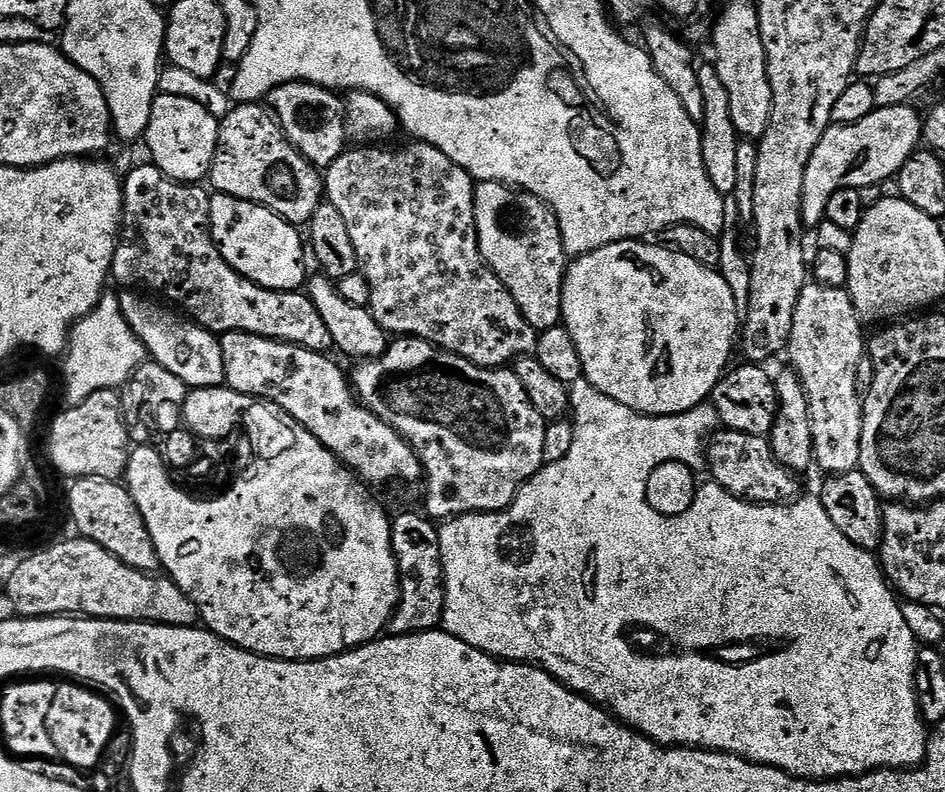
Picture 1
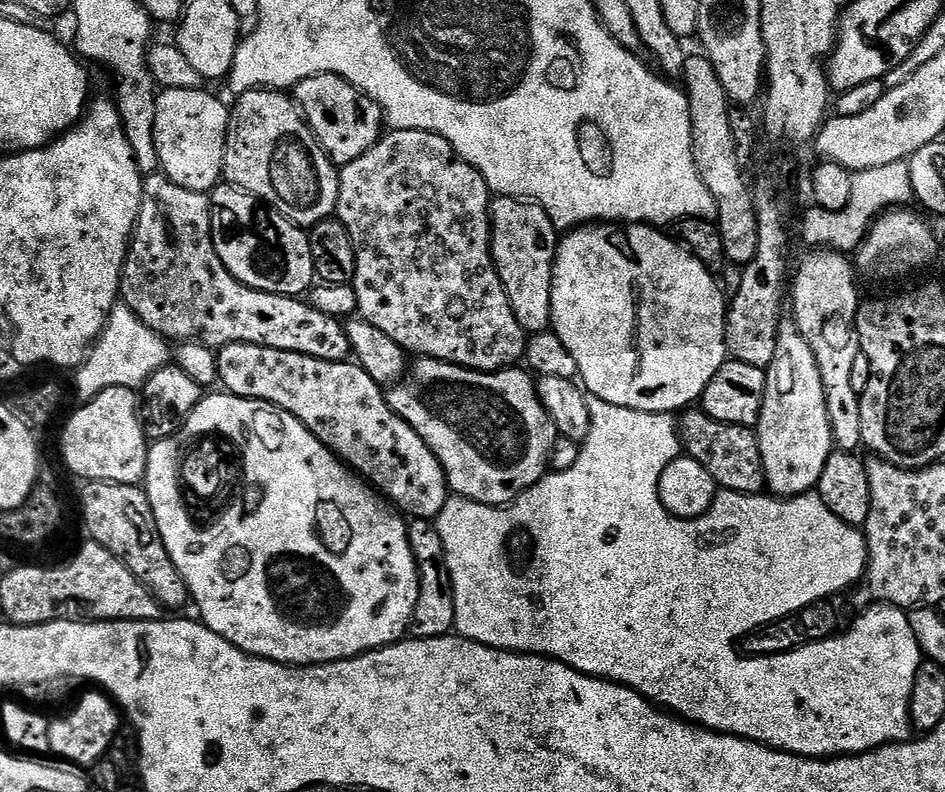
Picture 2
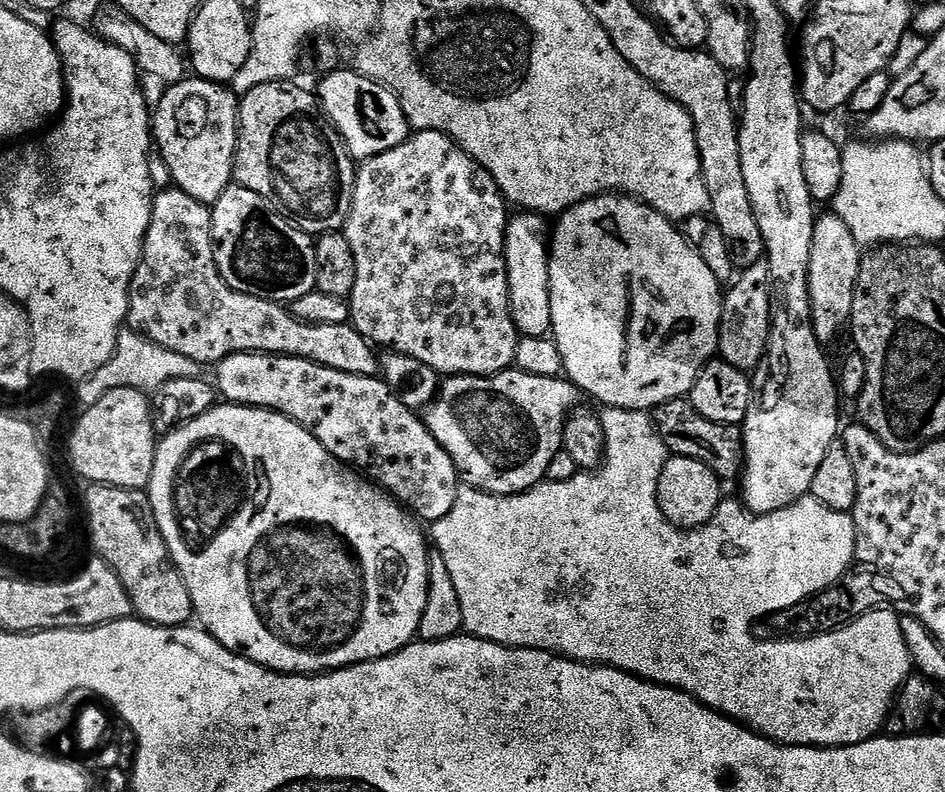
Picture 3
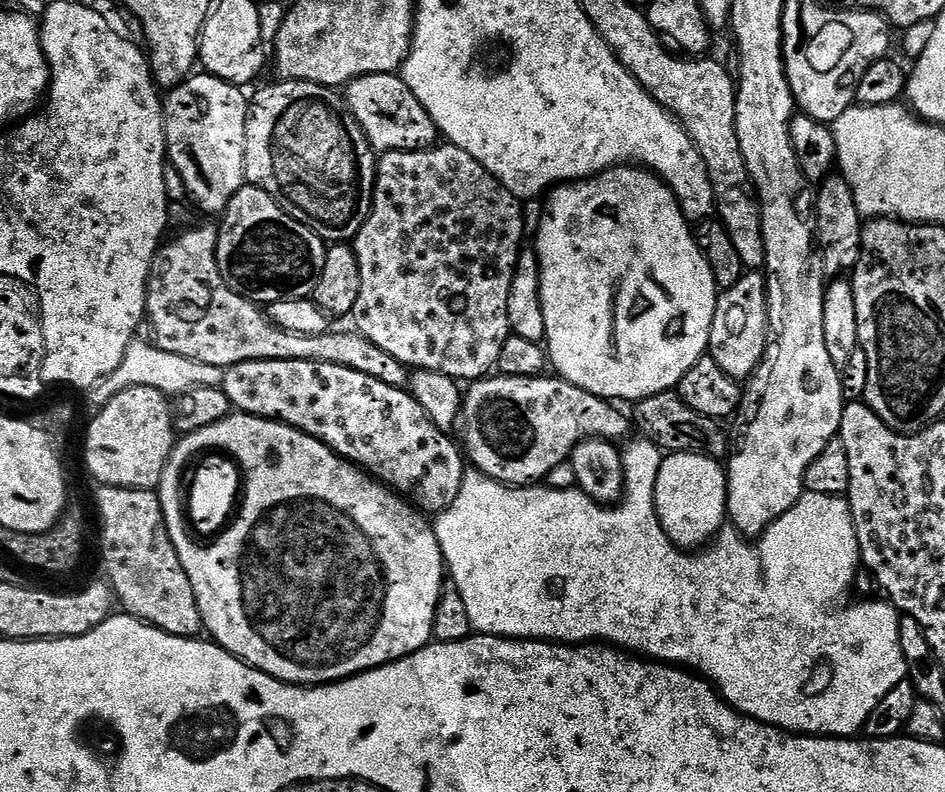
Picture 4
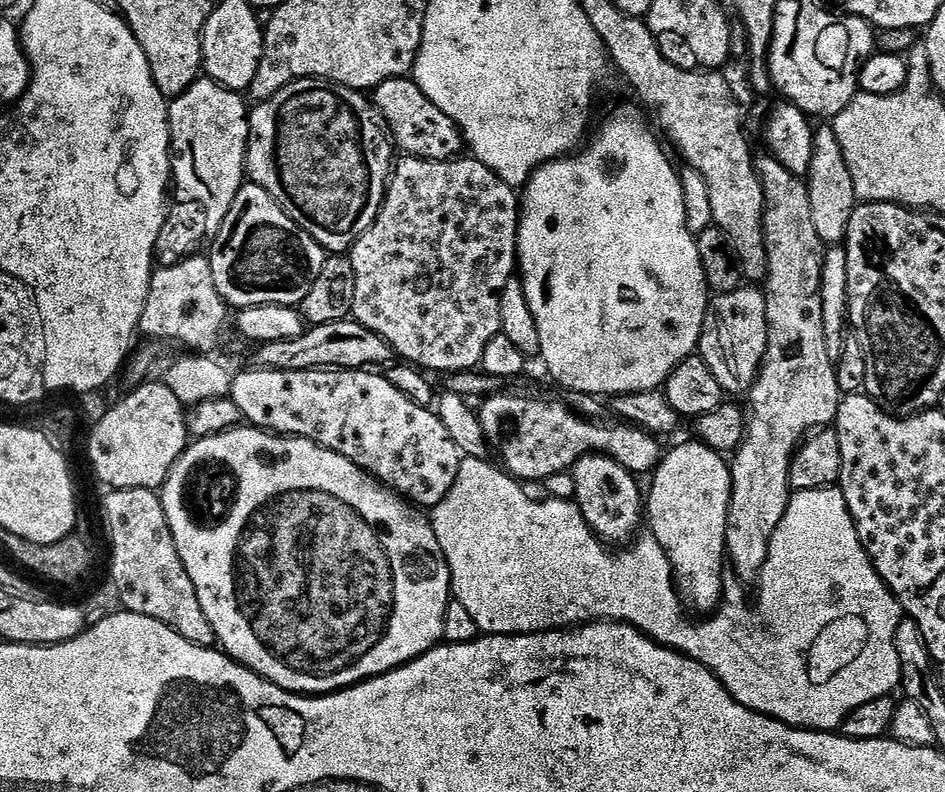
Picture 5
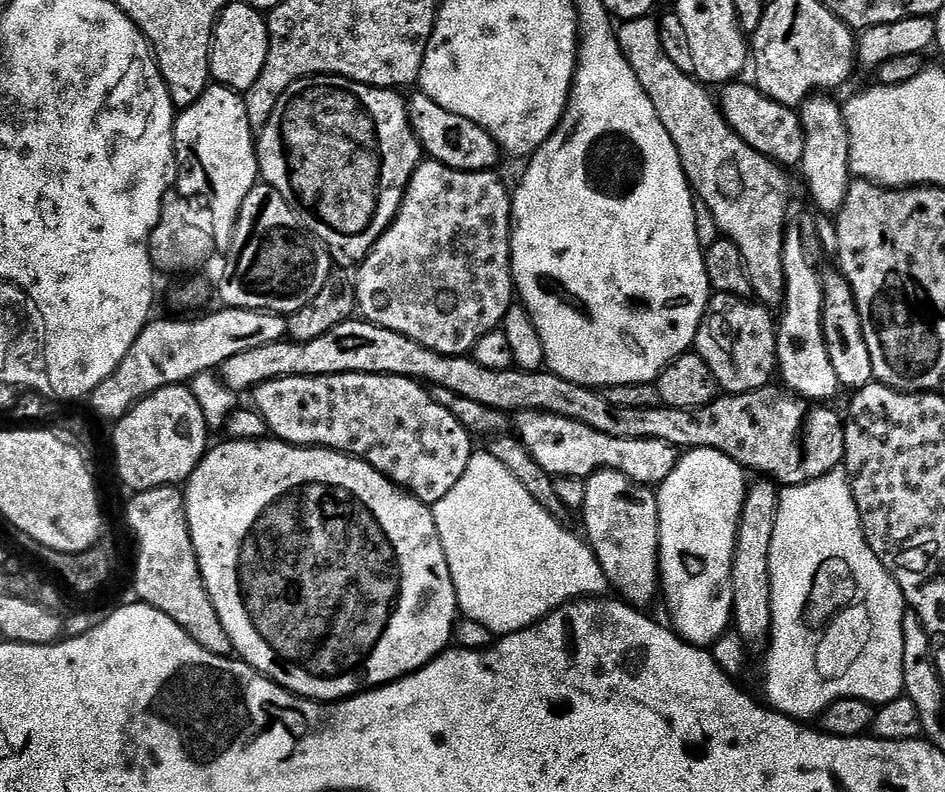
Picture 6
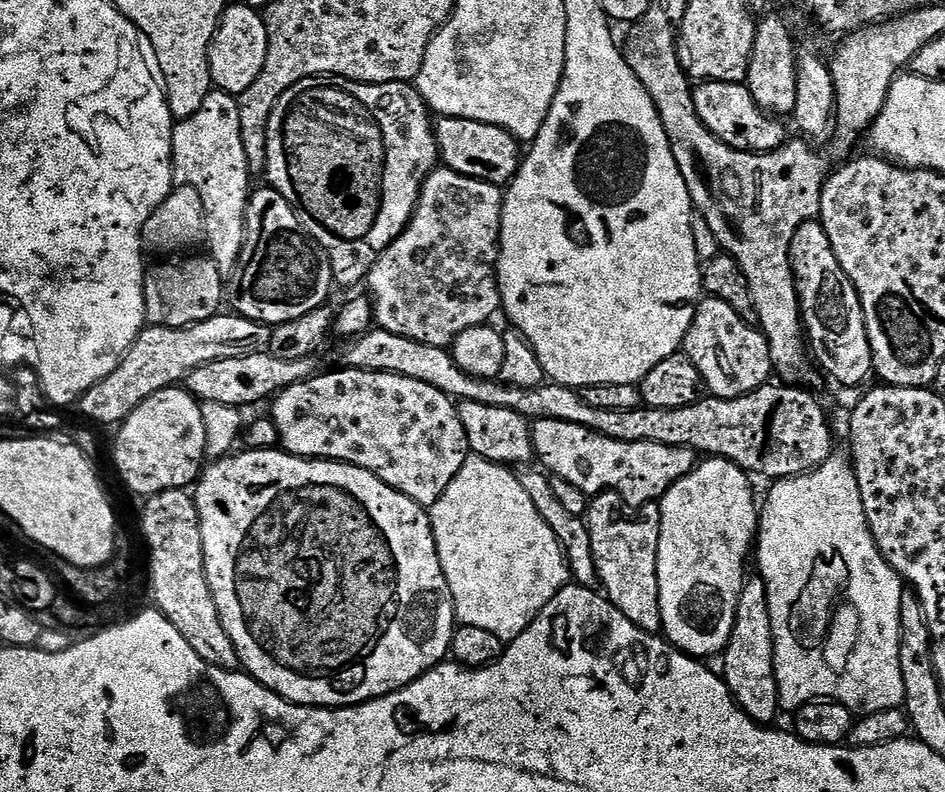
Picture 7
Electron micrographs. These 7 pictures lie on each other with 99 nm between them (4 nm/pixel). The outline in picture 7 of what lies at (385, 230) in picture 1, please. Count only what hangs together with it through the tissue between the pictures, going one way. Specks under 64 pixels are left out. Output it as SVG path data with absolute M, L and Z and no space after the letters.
M443 166L437 167L435 172L430 173L422 186L416 208L412 212L412 221L404 228L404 233L381 254L378 262L374 262L374 266L368 272L366 288L369 288L367 291L370 293L372 301L375 323L390 334L398 334L402 338L410 338L414 342L426 342L426 346L438 346L439 348L448 348L456 341L456 336L466 330L487 325L491 321L488 319L495 312L501 311L500 287L496 281L496 263L500 257L500 227L502 226L503 209L504 192L501 185L475 180Z

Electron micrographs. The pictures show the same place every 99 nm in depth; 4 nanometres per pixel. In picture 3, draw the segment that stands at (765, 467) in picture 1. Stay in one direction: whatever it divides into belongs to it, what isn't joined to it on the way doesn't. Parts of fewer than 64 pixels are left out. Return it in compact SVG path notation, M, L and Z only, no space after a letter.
M687 399L671 400L660 404L651 413L652 423L656 425L656 433L674 456L685 456L702 462L722 482L728 482L744 471L744 442L739 427L710 422L694 410Z

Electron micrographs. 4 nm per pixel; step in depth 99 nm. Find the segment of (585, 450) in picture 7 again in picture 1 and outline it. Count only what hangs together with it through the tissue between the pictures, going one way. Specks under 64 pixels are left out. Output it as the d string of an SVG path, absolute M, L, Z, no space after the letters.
M404 338L393 339L383 356L357 363L355 367L356 373L351 373L350 380L360 403L369 408L375 416L382 418L382 422L386 422L394 430L398 430L398 434L402 434L410 447L416 451L416 457L420 459L420 465L424 468L423 479L428 480L428 493L424 496L425 509L423 508L423 511L433 521L447 522L457 516L464 516L467 512L501 512L512 503L517 490L535 472L544 467L544 447L546 446L548 424L542 418L542 414L538 414L538 410L534 410L534 406L530 406L530 398L526 398L526 390L522 390L522 382L518 382L516 375L507 367L480 368L474 362L456 356L452 352L444 352L441 348L435 348L425 340Z

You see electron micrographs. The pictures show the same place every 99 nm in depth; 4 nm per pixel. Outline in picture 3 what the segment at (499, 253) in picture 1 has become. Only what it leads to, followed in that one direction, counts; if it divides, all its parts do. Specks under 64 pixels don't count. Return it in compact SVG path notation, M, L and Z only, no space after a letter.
M517 211L506 226L504 257L508 271L510 314L521 336L542 338L552 331L550 314L550 224L538 212Z

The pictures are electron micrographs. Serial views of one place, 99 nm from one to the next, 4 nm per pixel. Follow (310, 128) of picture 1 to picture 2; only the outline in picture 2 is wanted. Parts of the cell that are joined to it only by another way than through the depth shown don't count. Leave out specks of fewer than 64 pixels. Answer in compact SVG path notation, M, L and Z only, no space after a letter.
M318 74L314 78L306 78L294 89L294 99L304 114L312 132L316 135L316 141L324 147L326 154L337 166L343 166L354 162L354 158L362 158L366 150L370 150L385 135L386 121L384 111L377 100L371 100L365 92L360 92L350 82L343 80L341 76L334 74Z

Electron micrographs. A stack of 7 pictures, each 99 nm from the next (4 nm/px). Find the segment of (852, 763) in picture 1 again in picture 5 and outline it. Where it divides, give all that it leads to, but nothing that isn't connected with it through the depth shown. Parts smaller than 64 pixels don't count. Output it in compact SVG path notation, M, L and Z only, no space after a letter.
M461 459L458 478L454 482L450 494L446 494L446 498L442 498L442 502L430 512L432 529L442 546L448 569L452 575L453 597L460 600L462 606L466 606L466 611L470 614L470 618L474 618L476 627L481 633L489 636L531 636L534 632L568 630L573 626L589 622L629 624L637 628L639 632L643 632L645 636L650 637L656 644L660 644L664 648L673 648L683 656L689 656L702 666L711 668L713 674L726 686L728 693L752 712L760 712L763 716L773 716L774 719L781 720L791 728L807 728L810 732L836 732L844 721L859 708L883 696L892 696L895 688L901 687L902 677L900 655L896 649L896 632L900 628L902 609L900 603L896 601L895 594L889 588L880 588L880 584L884 580L876 580L876 567L872 565L872 559L868 557L868 552L858 538L856 524L852 521L852 515L846 506L846 498L840 493L839 487L815 488L791 493L786 514L782 518L778 530L774 530L774 538L770 538L770 554L766 558L766 566L762 570L758 587L755 589L755 591L757 590L756 605L753 608L747 608L740 600L734 601L733 604L725 603L718 612L718 616L724 619L724 633L712 644L710 625L695 624L694 621L684 617L685 605L678 595L676 578L672 575L672 567L666 558L666 550L662 550L662 546L658 546L658 542L651 534L641 535L631 546L613 551L609 545L593 534L591 526L586 522L582 510L576 503L570 500L551 498L531 500L524 493L525 485L521 481L509 475L503 467L495 468L494 465L488 463L487 459Z

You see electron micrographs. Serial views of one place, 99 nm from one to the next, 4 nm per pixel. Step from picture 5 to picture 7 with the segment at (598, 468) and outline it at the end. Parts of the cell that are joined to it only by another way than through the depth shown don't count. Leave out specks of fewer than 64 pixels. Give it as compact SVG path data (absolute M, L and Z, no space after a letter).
M600 492L591 497L586 519L603 595L622 610L634 626L653 634L659 633L664 627L658 594L659 503L637 506L625 502L617 492Z

